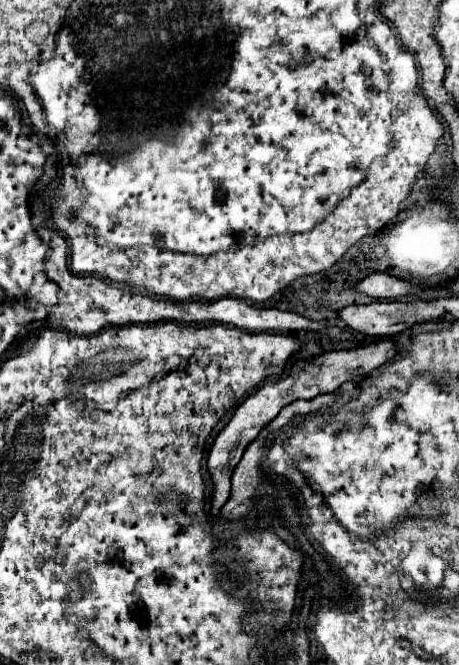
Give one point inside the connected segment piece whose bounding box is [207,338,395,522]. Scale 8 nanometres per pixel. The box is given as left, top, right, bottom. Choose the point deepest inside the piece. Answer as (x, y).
(325, 373)

